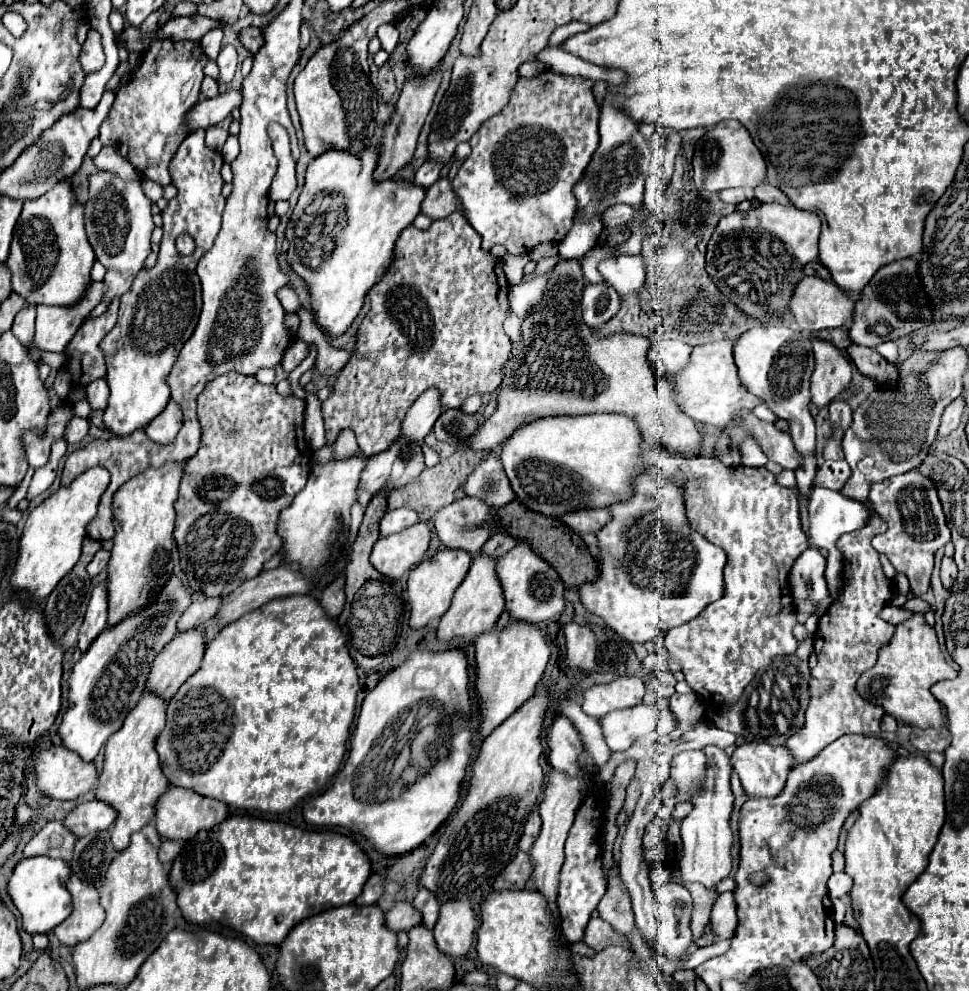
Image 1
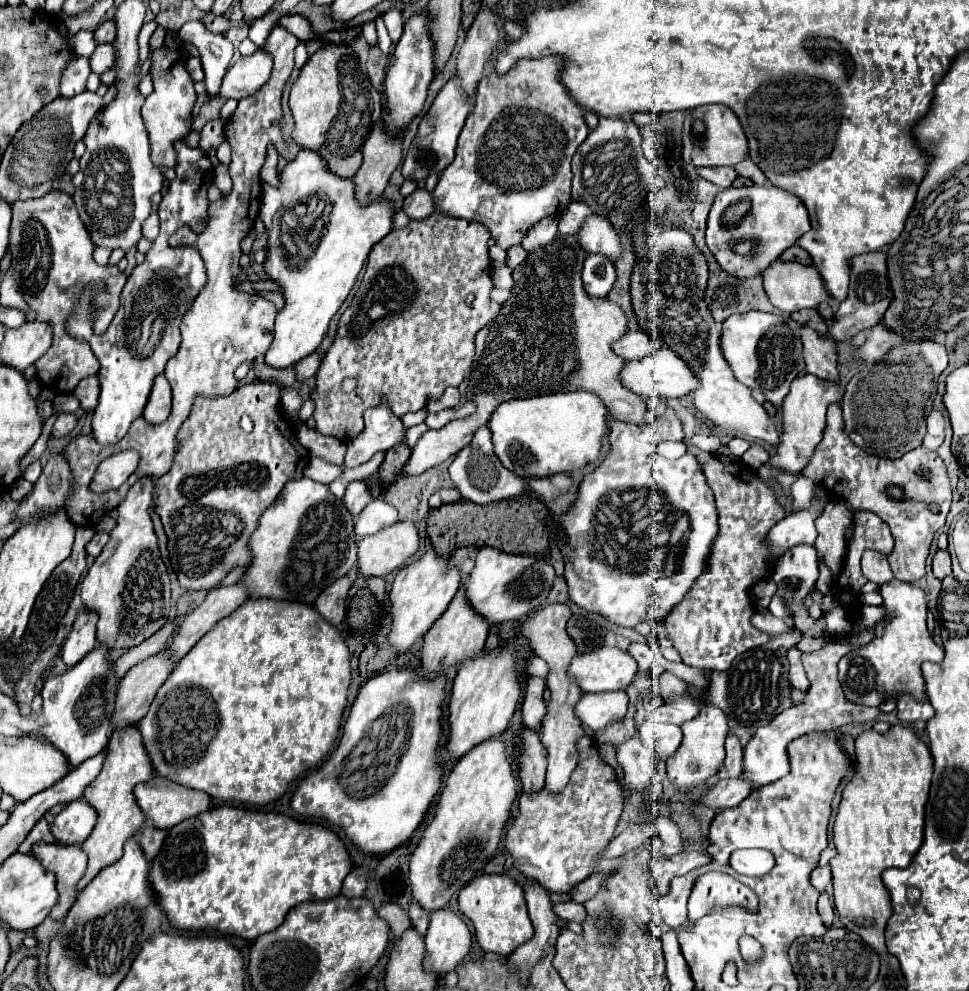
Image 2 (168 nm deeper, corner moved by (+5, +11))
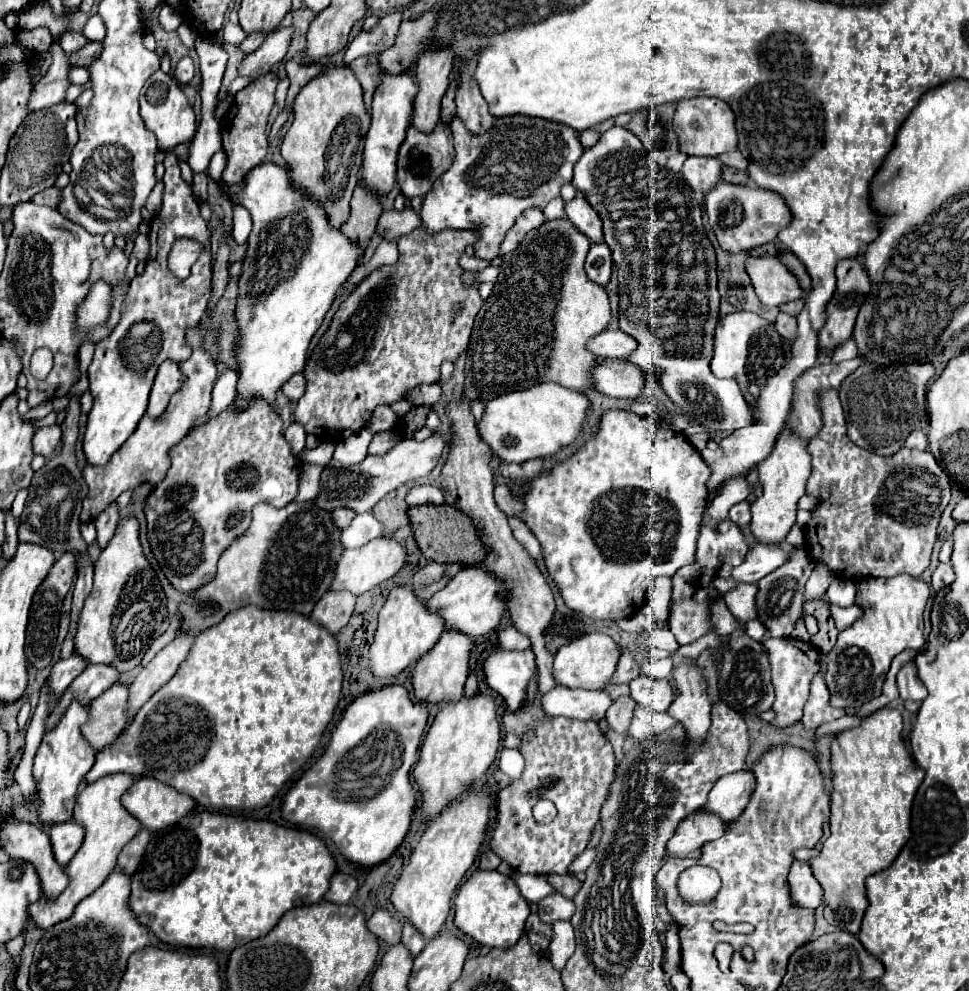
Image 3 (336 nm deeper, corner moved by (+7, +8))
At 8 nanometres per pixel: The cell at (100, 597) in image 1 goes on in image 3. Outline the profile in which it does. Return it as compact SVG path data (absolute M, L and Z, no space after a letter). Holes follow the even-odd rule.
M72 655L72 657L68 657L68 659L62 659L60 663L56 663L54 667L52 667L52 673L50 673L50 677L48 677L48 687L50 687L50 691L56 695L56 697L60 697L64 691L66 691L66 687L86 669L86 661L80 657L80 655Z

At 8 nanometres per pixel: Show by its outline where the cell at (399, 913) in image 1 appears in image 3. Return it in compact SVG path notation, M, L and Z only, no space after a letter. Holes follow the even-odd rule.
M376 909L376 913L368 919L368 929L388 945L396 945L402 935L402 923L384 909Z

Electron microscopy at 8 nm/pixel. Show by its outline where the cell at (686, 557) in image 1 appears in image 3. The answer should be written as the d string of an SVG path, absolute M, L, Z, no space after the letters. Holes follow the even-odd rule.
M608 409L600 417L598 429L592 433L592 437L574 455L570 455L562 463L556 463L550 473L542 471L534 479L526 479L526 481L508 479L506 487L524 505L522 513L516 515L516 517L522 523L526 523L530 527L530 531L534 533L534 537L540 541L542 553L544 553L544 563L548 567L550 577L558 585L560 595L562 595L566 607L576 611L576 613L582 613L582 615L586 615L590 619L616 621L616 619L632 617L644 605L646 591L650 589L650 585L654 583L656 577L660 577L660 575L674 575L680 567L694 563L694 559L696 559L694 557L694 553L696 553L696 539L698 539L698 533L700 533L702 515L704 515L704 507L706 507L706 503L704 503L706 481L708 481L708 465L704 465L704 461L700 459L700 453L696 451L696 447L682 433L676 433L672 429L660 429L650 417L640 417L640 415L632 413L632 411Z

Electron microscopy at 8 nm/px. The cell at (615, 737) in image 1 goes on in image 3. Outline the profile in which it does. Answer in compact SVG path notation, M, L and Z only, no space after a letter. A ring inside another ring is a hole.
M556 685L540 699L544 711L552 717L568 719L602 719L612 705L612 699L606 691L588 691L588 689L570 689Z

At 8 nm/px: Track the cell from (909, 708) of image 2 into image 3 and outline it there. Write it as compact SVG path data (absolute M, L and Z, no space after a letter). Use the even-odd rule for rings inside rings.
M904 663L898 671L898 689L900 689L900 697L902 699L912 699L912 701L924 701L926 695L926 687L924 683L918 679L918 669L916 663Z

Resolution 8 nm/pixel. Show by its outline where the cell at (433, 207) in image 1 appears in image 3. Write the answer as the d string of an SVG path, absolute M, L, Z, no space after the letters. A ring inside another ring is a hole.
M406 207L404 211L384 211L378 219L378 235L382 235L388 241L396 241L402 235L408 235L416 227L420 227L420 217L414 209Z

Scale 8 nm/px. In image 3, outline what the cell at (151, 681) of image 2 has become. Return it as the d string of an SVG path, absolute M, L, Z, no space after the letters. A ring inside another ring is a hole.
M112 685L88 705L88 721L82 725L82 735L96 753L112 745L128 725L124 715L126 699L128 689L124 685Z

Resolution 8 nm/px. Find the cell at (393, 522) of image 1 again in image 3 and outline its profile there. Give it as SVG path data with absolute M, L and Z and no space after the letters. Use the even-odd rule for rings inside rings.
M358 513L352 519L352 523L346 529L342 529L340 543L344 549L352 549L352 547L362 547L364 543L380 535L382 535L382 525L376 521L372 513Z

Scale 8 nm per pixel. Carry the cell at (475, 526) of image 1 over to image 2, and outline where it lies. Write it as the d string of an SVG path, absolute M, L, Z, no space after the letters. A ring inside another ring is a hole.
M442 488L438 492L434 492L434 496L430 498L430 508L440 508L444 504L452 504L452 502L458 502L462 500L462 494L456 490L456 488Z

